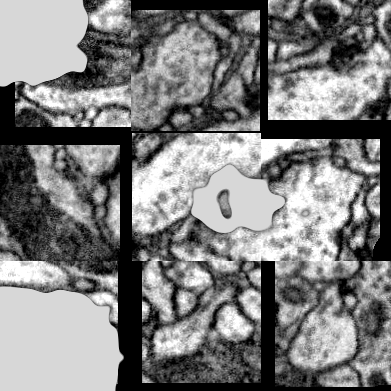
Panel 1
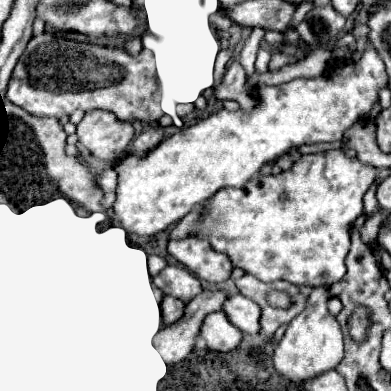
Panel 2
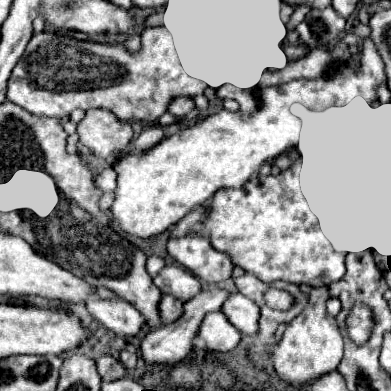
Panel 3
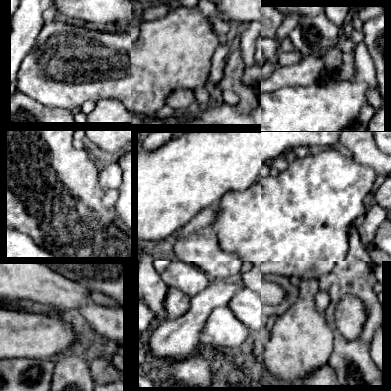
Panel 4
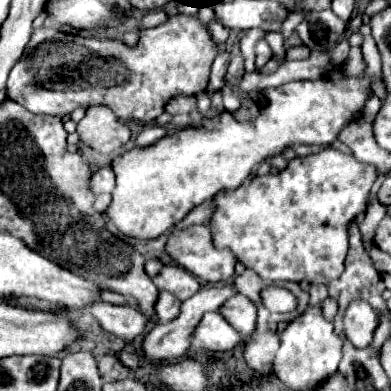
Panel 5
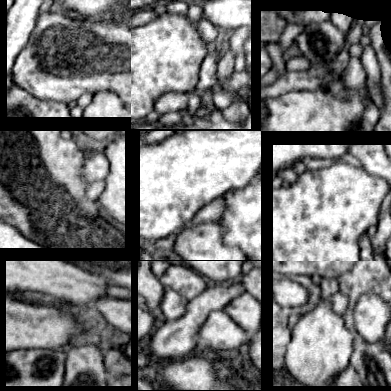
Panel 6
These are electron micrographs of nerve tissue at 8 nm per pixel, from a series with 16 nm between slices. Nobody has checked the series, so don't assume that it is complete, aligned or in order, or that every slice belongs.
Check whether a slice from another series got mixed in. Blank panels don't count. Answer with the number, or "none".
none

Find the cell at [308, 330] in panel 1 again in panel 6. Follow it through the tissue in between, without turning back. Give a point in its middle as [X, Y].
[320, 347]

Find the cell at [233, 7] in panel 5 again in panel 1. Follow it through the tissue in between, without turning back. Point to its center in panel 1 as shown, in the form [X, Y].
[277, 2]

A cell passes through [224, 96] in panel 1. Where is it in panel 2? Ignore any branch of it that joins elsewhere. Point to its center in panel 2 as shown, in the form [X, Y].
[234, 87]

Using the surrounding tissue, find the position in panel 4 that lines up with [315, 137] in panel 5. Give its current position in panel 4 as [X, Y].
[314, 139]

